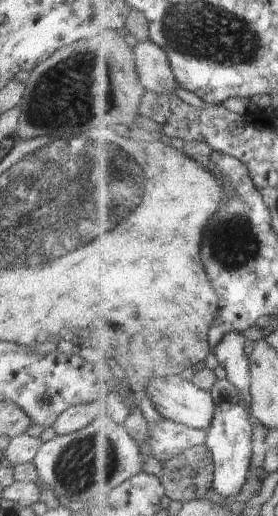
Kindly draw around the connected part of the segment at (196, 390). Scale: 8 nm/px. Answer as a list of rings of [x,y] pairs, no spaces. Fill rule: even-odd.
[[[182,376],[154,378],[147,385],[145,394],[164,418],[180,422],[191,428],[208,431],[217,415],[217,403],[214,401],[213,394],[196,385],[194,380],[186,380]]]

